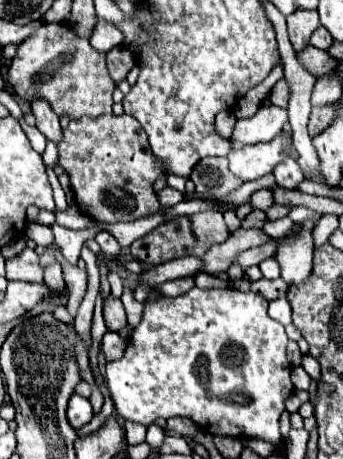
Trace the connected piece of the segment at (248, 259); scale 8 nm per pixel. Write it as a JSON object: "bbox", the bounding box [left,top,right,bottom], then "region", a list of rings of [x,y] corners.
{"bbox":[235,239,279,269],"region":[[[269,239],[265,245],[259,245],[259,247],[253,247],[253,249],[247,249],[243,251],[235,263],[243,265],[245,269],[249,269],[251,265],[259,265],[263,259],[267,257],[273,257],[277,253],[277,247],[279,247],[279,239]]]}

